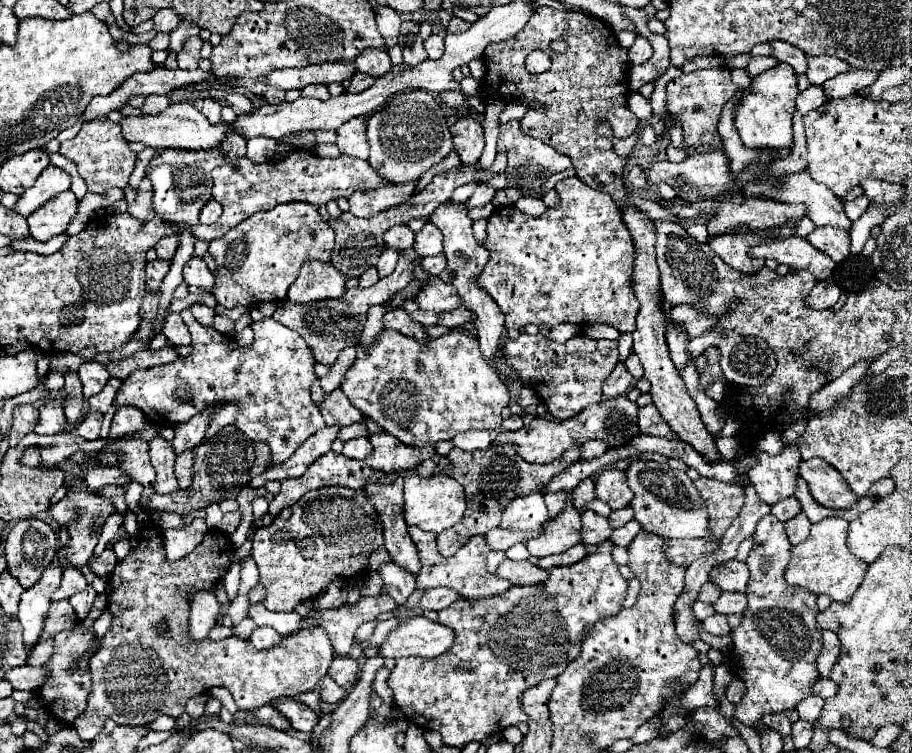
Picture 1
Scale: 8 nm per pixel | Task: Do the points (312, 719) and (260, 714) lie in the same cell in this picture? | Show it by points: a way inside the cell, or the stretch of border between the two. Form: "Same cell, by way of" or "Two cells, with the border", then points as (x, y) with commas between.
Two cells, with the border (274, 702), (276, 708), (280, 710), (280, 712), (284, 714), (284, 716), (291, 722), (291, 728)

